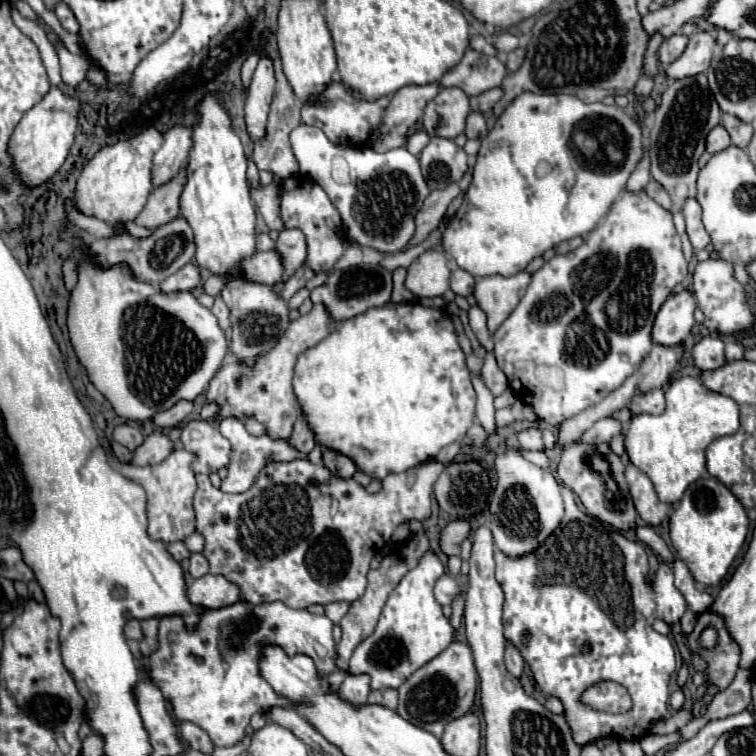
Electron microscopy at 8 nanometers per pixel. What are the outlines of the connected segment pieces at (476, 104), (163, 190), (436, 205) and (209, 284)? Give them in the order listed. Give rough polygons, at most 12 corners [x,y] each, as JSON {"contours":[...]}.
{"contours":[[[502,88],[486,90],[470,98],[472,110],[490,112],[502,98]],[[186,164],[152,190],[136,224],[158,228],[180,214]],[[458,184],[434,190],[414,216],[412,248],[442,222],[448,204],[460,194]],[[220,276],[204,280],[202,288],[210,296],[218,296],[226,280]]]}

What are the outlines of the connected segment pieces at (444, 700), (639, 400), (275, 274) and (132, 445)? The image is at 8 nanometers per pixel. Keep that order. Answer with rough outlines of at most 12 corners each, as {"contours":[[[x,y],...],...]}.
{"contours":[[[454,640],[414,672],[396,712],[442,736],[474,704],[478,672]],[[664,392],[638,394],[630,404],[632,414],[664,412]],[[276,250],[258,252],[242,268],[246,278],[278,284],[284,264]],[[128,424],[114,428],[114,440],[136,450],[144,436]]]}

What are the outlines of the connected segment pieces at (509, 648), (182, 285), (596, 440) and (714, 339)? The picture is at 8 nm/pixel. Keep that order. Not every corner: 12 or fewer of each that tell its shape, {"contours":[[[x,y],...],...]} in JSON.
{"contours":[[[506,640],[506,668],[520,676],[524,668],[518,648]],[[194,262],[166,278],[162,292],[192,292],[202,284]],[[614,418],[598,420],[584,432],[582,442],[610,442],[624,432],[624,424]],[[704,336],[692,350],[700,370],[726,364],[724,340]]]}

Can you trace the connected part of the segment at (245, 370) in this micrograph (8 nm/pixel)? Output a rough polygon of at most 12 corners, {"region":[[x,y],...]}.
{"region":[[324,304],[290,322],[256,368],[232,358],[208,402],[218,420],[256,416],[288,438],[300,416],[292,388],[302,352],[334,330]]}

